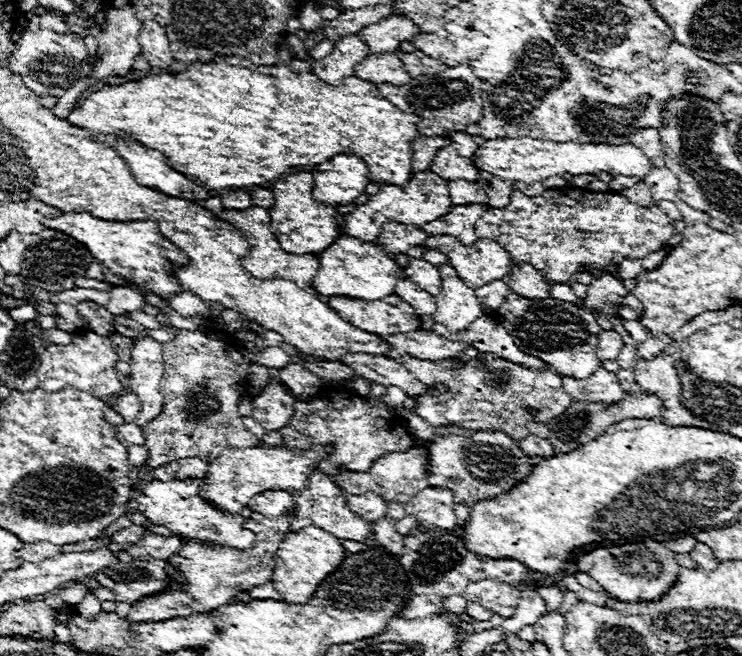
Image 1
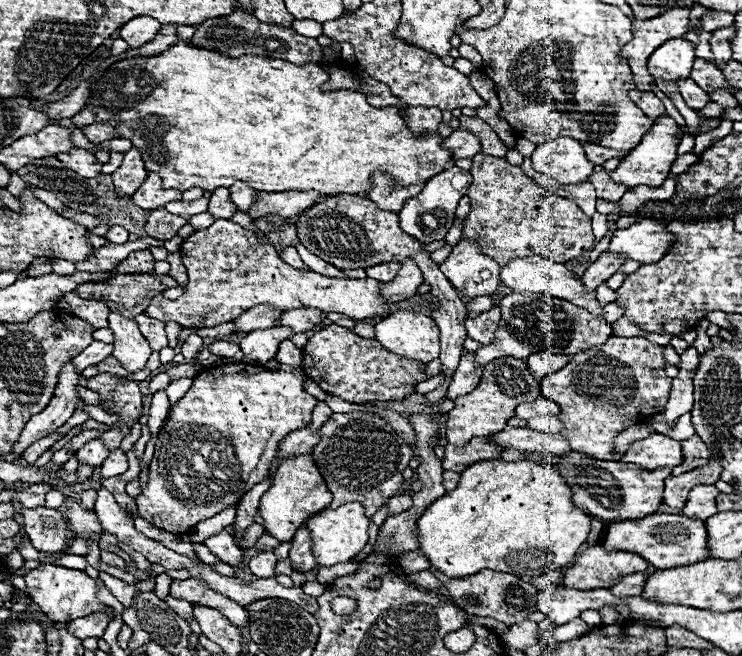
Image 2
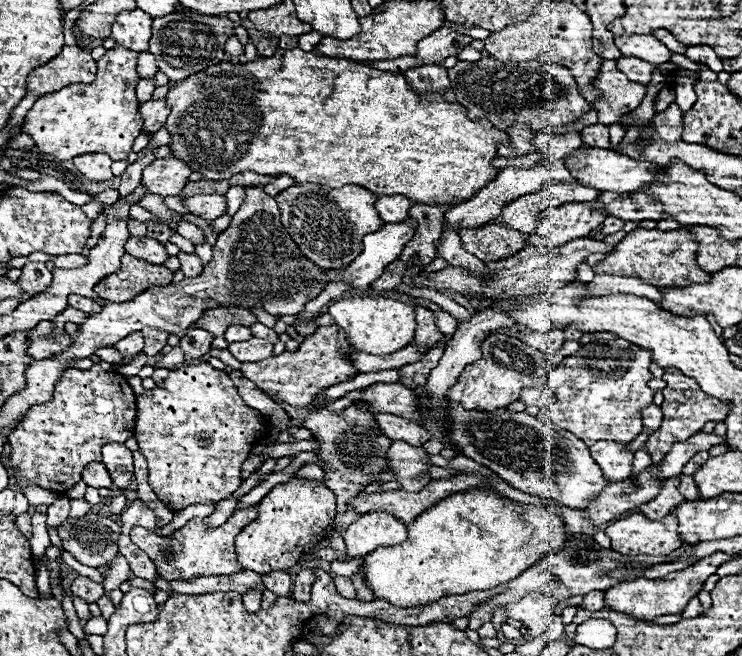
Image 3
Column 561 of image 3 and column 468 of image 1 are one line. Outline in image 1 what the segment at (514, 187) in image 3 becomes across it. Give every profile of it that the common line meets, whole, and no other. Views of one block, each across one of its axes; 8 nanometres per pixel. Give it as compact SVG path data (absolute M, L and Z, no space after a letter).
M452 146L438 150L438 154L430 164L430 170L444 180L452 180L452 178L464 178L466 182L478 180L476 166L468 158L460 156Z

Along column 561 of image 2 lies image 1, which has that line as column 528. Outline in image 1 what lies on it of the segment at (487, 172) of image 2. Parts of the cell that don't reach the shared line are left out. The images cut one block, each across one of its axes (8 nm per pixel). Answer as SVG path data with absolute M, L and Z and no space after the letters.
M564 186L546 190L544 196L526 196L520 190L512 192L510 204L496 210L488 208L482 218L476 222L476 234L480 238L492 238L508 250L514 260L528 262L540 270L552 282L568 282L578 266L590 266L594 270L610 272L614 264L618 266L626 258L646 258L650 252L656 252L666 246L666 240L674 234L674 220L668 218L656 204L638 206L614 192L590 192L576 186Z

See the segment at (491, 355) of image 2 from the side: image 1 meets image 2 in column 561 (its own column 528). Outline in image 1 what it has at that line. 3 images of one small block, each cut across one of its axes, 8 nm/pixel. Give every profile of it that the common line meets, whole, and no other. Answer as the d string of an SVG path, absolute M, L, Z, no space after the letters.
M508 294L506 302L498 310L500 324L512 334L514 344L524 350L526 354L538 356L546 364L552 366L558 374L566 374L572 378L588 378L590 374L600 368L600 360L596 358L596 342L602 328L598 326L592 312L564 300L544 298L544 300L530 300L518 294Z

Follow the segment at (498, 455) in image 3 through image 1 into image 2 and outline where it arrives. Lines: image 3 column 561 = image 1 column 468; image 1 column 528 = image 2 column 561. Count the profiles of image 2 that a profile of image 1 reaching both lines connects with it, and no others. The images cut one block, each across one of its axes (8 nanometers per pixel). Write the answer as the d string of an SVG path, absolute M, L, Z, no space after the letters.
M568 452L560 458L554 458L552 462L558 462L558 470L560 474L566 478L566 482L570 484L574 496L574 504L582 510L588 510L590 516L600 518L604 522L616 522L616 520L624 520L624 518L644 518L646 514L654 514L658 510L658 506L662 504L662 492L664 492L664 480L670 476L672 468L658 468L658 470L644 470L640 466L630 466L626 462L608 462L608 460L594 460L594 458L586 458L586 454L574 454Z

